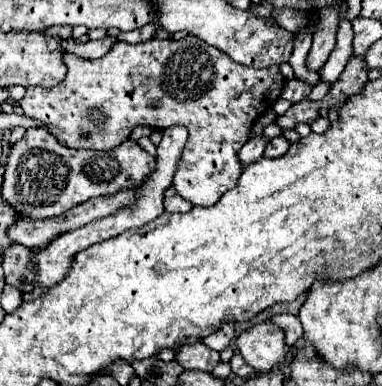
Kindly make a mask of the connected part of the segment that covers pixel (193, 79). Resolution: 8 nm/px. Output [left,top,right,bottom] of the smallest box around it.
[18,36,286,206]

